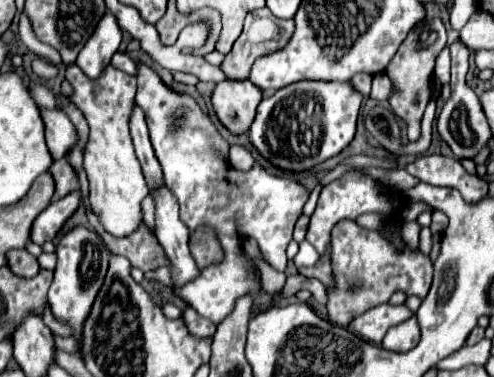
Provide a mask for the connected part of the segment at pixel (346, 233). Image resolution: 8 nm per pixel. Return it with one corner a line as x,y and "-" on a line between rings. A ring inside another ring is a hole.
342,220
334,226
332,232
332,270
338,278
338,286
334,292
328,292
326,308
332,324
346,326
350,316
358,316
358,312
366,312
366,308
386,302
394,290
404,290
408,296
416,294
424,298
430,290
434,268
430,258
422,256
420,250
394,252
394,248
390,248
390,244
386,244
377,231
366,230
354,220
-
346,276
358,276
358,280
362,278
358,292
350,292
350,288
346,288

